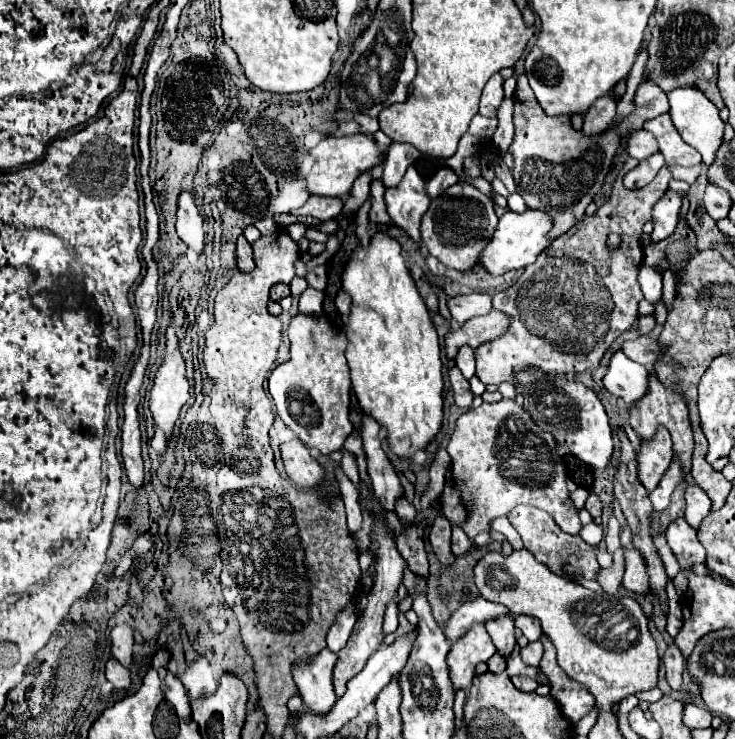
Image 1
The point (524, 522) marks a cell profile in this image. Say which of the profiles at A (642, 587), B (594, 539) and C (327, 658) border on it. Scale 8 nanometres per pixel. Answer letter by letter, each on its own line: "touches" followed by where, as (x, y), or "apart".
A: apart
B: touches (586, 543)
C: apart

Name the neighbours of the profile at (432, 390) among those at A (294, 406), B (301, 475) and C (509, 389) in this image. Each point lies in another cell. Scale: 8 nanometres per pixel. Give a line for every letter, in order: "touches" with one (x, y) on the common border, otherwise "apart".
A: touches (346, 359)
B: apart
C: apart

